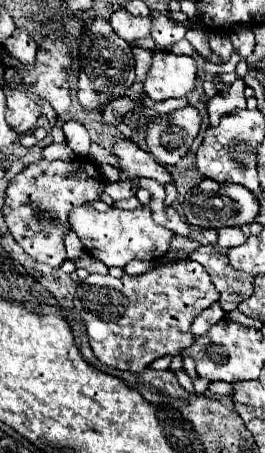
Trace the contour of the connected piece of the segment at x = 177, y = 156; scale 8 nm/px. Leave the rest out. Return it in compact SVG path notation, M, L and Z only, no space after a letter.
M184 106L180 110L172 110L168 116L156 116L144 126L144 140L148 144L148 152L162 166L176 166L190 150L194 138L200 130L200 114L192 106Z

